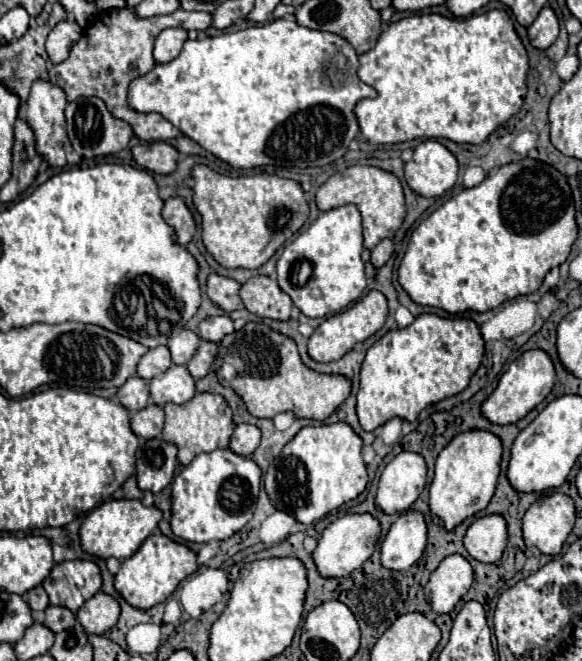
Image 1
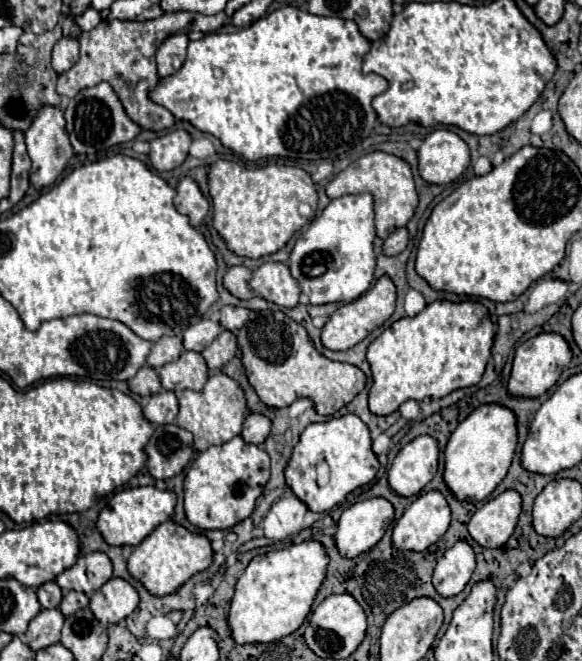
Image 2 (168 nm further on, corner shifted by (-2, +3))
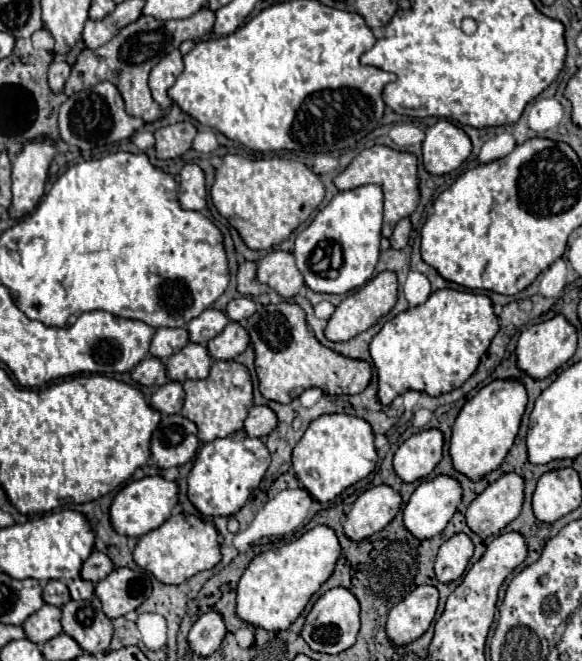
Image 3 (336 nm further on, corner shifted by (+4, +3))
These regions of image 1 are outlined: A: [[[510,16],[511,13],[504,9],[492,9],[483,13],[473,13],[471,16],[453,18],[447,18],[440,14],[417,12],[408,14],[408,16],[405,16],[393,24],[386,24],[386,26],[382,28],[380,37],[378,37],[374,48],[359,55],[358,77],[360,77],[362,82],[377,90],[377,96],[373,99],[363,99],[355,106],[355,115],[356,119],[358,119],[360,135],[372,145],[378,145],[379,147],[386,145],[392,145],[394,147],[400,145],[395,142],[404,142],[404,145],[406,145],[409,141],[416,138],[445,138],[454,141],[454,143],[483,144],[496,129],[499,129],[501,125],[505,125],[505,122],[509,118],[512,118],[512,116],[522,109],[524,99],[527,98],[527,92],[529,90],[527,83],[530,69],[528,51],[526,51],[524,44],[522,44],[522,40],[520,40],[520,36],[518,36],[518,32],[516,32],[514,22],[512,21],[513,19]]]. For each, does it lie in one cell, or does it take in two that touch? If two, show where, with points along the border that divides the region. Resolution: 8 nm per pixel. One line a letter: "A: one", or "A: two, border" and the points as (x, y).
A: one

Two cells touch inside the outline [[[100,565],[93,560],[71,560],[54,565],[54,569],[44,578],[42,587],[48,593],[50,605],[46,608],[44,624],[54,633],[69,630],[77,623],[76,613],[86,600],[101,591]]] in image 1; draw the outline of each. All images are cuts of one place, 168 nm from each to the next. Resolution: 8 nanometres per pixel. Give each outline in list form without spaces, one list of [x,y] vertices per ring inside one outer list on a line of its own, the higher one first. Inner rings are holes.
[[[77,559],[54,565],[42,582],[50,605],[63,606],[77,613],[86,600],[101,591],[100,570],[100,565],[93,560]]]
[[[49,605],[45,613],[43,623],[54,633],[69,630],[77,623],[76,613],[63,606]]]

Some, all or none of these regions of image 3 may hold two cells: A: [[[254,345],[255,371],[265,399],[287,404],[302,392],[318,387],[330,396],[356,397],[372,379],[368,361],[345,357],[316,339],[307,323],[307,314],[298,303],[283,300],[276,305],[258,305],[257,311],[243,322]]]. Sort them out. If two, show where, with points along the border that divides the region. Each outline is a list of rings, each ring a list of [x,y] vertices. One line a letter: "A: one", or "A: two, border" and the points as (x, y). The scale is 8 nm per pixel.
A: one

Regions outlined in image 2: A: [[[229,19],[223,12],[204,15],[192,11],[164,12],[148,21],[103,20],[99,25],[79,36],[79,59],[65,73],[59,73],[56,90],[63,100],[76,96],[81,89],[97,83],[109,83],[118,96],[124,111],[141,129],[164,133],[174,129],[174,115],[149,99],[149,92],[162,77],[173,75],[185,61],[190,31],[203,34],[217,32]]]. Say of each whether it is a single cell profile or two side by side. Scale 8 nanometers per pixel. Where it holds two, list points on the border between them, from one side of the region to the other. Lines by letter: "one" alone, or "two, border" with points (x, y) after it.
A: two, border (185, 34), (183, 32), (169, 34), (155, 50), (154, 60), (157, 75), (160, 78)

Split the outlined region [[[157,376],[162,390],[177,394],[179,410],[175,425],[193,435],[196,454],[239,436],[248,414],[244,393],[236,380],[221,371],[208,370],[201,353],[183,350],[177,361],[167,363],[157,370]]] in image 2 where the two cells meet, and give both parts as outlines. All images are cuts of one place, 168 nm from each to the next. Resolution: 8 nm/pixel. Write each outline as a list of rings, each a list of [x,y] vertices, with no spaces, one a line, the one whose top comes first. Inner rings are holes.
[[[185,350],[181,352],[177,361],[167,363],[157,370],[162,390],[175,394],[184,390],[200,391],[210,373],[201,353]]]
[[[221,371],[211,372],[200,391],[184,390],[177,393],[177,401],[179,410],[175,425],[193,435],[193,448],[196,454],[239,436],[244,418],[248,414],[247,402],[238,382]]]

